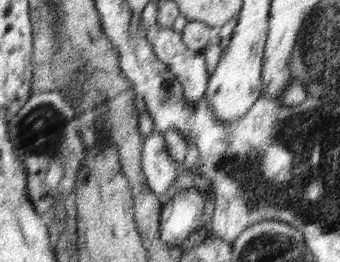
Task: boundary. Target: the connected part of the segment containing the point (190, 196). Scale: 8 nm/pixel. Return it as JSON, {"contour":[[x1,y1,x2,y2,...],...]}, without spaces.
{"contour":[[186,188,175,194,160,212,160,238,168,245,186,241,201,220,204,196,198,188]]}

